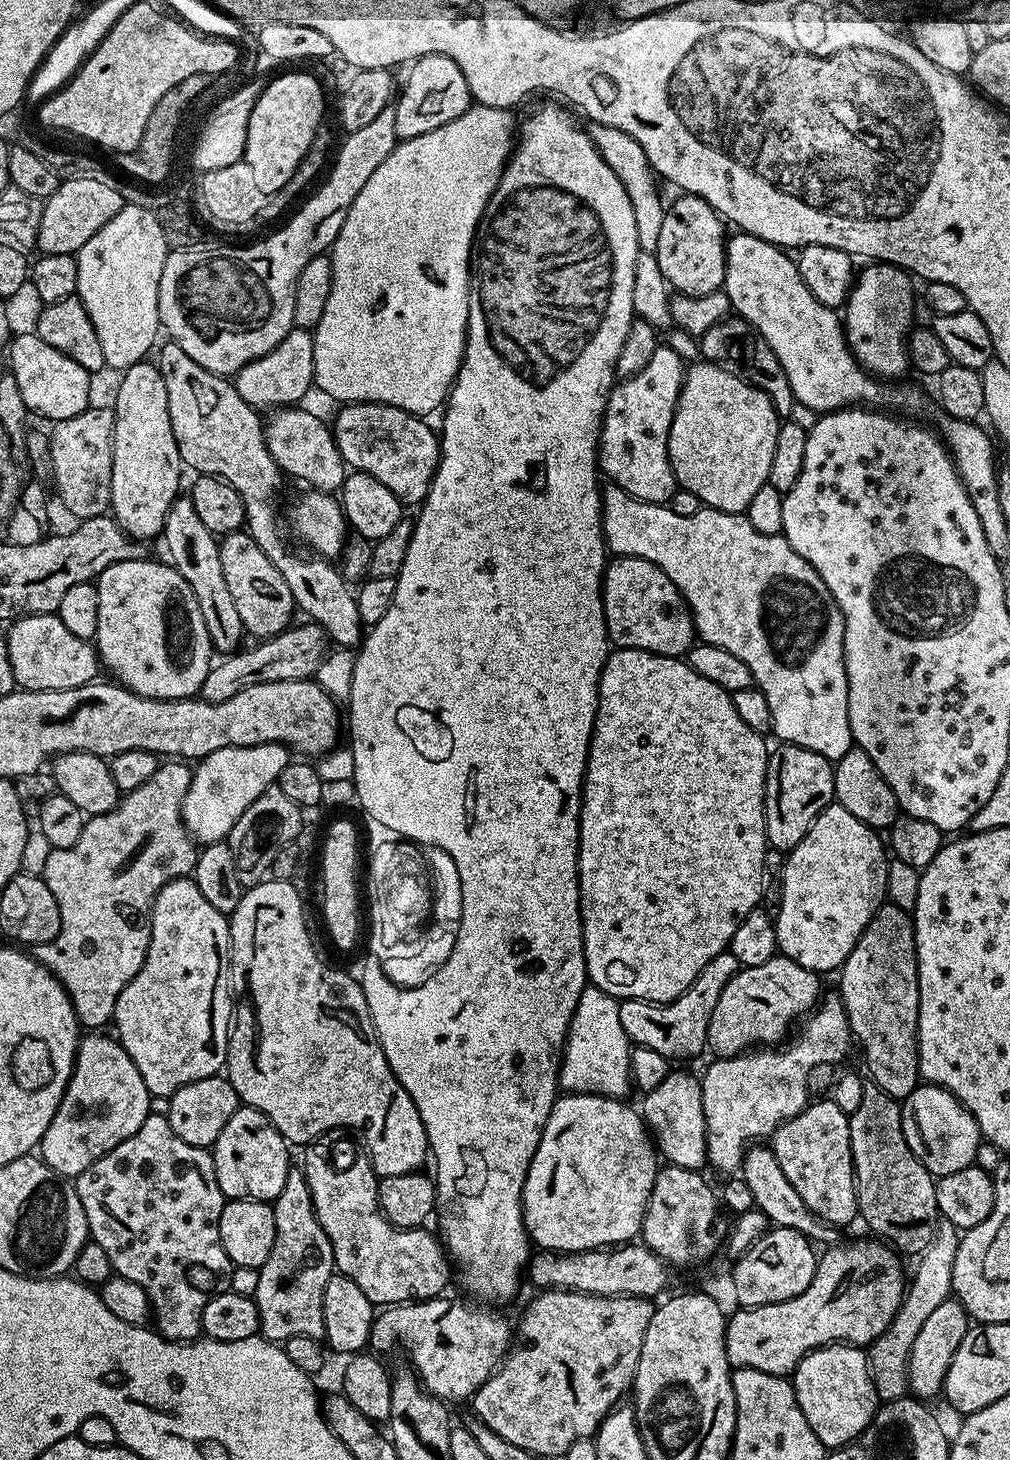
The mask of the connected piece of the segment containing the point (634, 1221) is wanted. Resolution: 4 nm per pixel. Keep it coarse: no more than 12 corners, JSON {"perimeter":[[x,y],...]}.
{"perimeter":[[557,1095],[526,1174],[529,1241],[635,1241],[656,1181],[644,1117]]}

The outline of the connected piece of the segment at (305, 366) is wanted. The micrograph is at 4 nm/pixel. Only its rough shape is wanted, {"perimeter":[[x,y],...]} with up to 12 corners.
{"perimeter":[[291,332],[234,377],[257,410],[296,406],[313,387],[314,342]]}

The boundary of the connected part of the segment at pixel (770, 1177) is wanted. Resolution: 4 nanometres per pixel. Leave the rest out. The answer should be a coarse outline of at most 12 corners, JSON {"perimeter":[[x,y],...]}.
{"perimeter":[[767,1143],[745,1151],[742,1178],[769,1225],[817,1245],[841,1239],[798,1198]]}

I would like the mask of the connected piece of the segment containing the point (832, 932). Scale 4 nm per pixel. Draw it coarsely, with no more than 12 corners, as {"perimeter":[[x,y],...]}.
{"perimeter":[[835,802],[787,853],[779,951],[835,973],[889,853]]}

